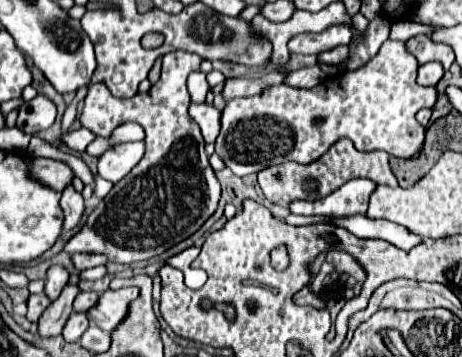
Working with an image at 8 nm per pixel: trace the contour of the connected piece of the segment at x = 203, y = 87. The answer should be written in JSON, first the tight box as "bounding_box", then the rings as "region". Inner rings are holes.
{"bounding_box":[187,70,209,102],"region":[[[201,70],[189,74],[187,86],[189,86],[189,92],[191,92],[191,102],[205,102],[205,94],[209,90],[209,84],[207,84],[205,76],[207,74],[201,72]]]}

